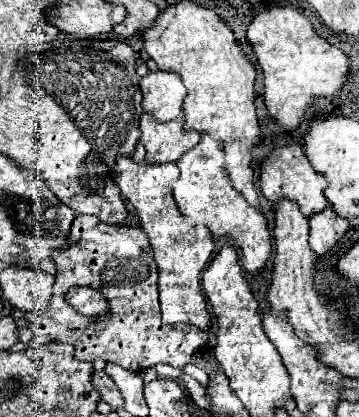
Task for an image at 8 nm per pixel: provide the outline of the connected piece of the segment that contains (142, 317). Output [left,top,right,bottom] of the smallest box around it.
[30,242,208,372]

